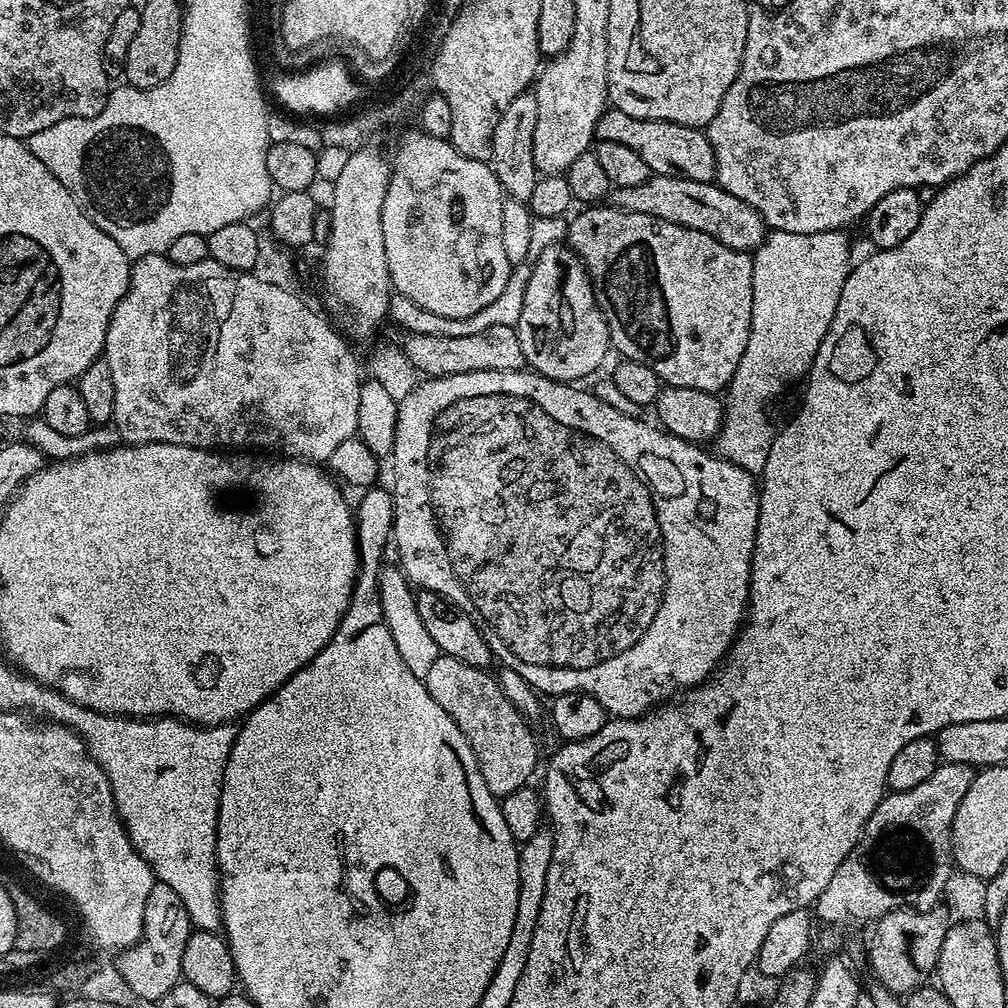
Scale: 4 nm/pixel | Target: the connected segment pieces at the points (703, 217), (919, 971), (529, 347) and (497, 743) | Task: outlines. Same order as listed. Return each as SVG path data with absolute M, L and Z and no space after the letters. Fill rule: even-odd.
M652 174L646 182L638 182L625 188L613 188L610 204L621 212L650 214L654 218L662 218L690 230L702 230L702 234L718 238L722 246L730 246L739 252L751 253L759 248L766 235L766 225L760 212L754 210L754 206L742 202L742 198L734 198L734 194L730 194L715 182L707 184L694 182L690 178Z
M903 906L888 912L875 921L867 945L871 975L897 994L913 992L915 988L925 987L928 979L933 979L936 963L942 950L942 942L950 927L950 915L947 907L935 906L924 911L907 912Z
M557 242L551 244L546 250L542 250L535 257L536 264L531 265L532 273L526 282L526 298L522 301L522 314L516 323L516 337L522 346L522 354L524 355L524 363L533 372L538 372L540 375L550 378L551 380L559 380L561 382L580 382L583 376L588 376L610 353L610 341L608 339L608 323L604 321L604 311L598 306L596 295L592 289L592 279L589 278L588 272L584 268L584 263L576 257L575 252L568 247L567 243Z
M441 654L434 658L429 672L422 679L426 690L430 690L430 698L454 718L454 726L458 726L466 742L470 742L482 782L486 782L486 790L490 790L492 796L509 796L531 781L528 779L536 772L536 740L528 729L529 721L506 698L491 671Z

